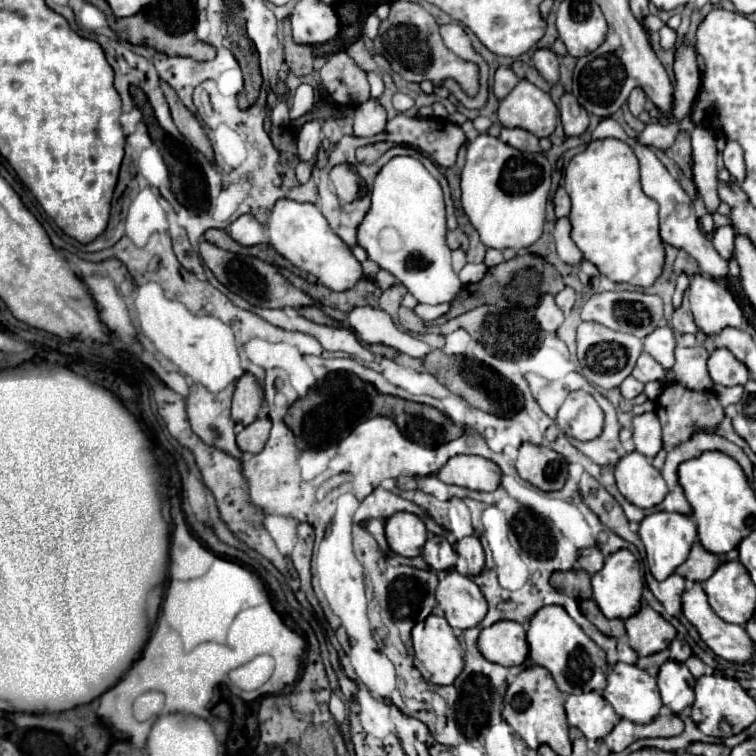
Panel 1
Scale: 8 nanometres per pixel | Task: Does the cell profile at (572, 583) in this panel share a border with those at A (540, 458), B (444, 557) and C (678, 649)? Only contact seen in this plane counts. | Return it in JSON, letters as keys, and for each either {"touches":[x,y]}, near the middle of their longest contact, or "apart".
{"A":"apart","B":"apart","C":"apart"}

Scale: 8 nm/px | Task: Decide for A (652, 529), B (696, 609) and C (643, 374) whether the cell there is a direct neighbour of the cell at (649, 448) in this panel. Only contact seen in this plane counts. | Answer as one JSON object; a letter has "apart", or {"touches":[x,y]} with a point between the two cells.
{"A":"apart","B":"apart","C":"apart"}

